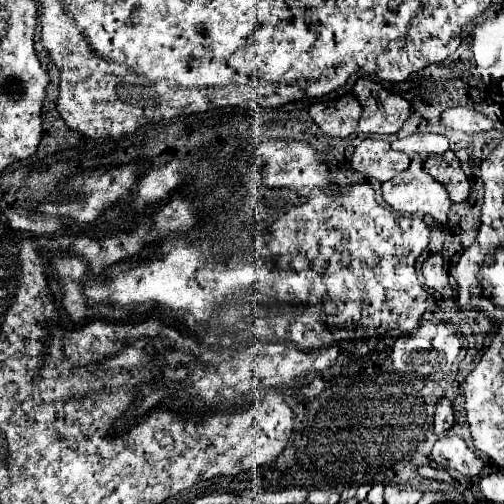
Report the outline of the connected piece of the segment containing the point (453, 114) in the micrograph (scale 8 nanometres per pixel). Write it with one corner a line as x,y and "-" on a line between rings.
453,107
453,109
443,111
441,123
449,129
457,129
457,131
463,131
467,135
493,129
493,121
471,107

